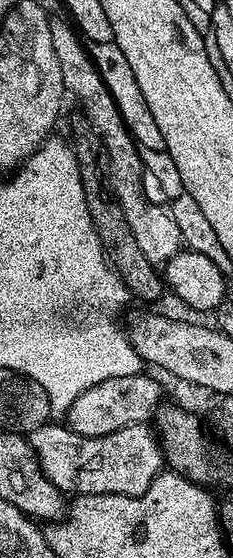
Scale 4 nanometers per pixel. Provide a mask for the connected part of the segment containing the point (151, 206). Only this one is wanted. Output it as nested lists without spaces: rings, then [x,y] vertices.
[[[50,17],[50,41],[53,42],[54,52],[58,55],[58,65],[62,67],[65,91],[71,97],[72,94],[76,97],[76,102],[80,105],[79,113],[91,124],[98,140],[102,140],[102,148],[108,157],[108,183],[112,195],[116,197],[126,215],[126,224],[130,224],[130,232],[134,232],[134,240],[138,240],[146,260],[150,260],[157,268],[163,267],[164,263],[169,262],[182,249],[182,241],[170,210],[151,202],[144,191],[146,173],[140,159],[141,148],[123,122],[118,105],[103,83],[102,76],[96,71],[89,47],[82,41],[76,26],[67,17]]]

